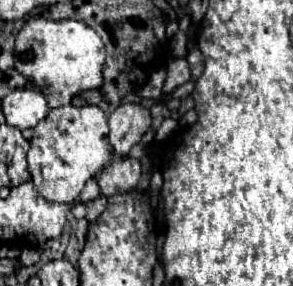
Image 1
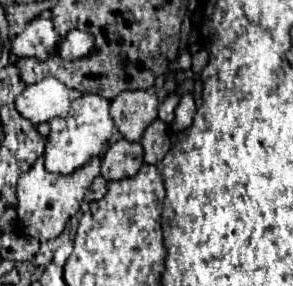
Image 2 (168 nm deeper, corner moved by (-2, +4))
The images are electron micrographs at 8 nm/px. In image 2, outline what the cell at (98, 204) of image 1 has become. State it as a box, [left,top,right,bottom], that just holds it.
[88,176,106,202]

